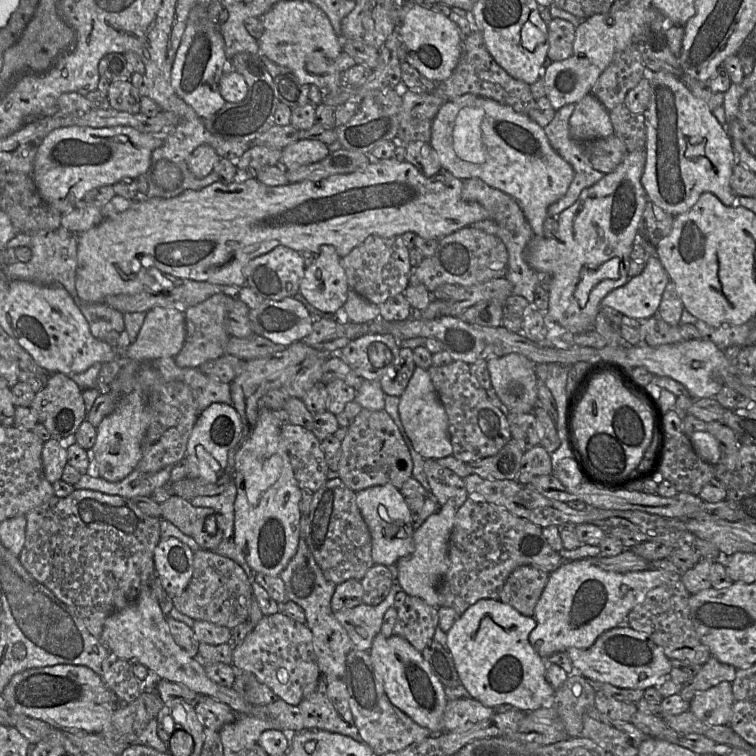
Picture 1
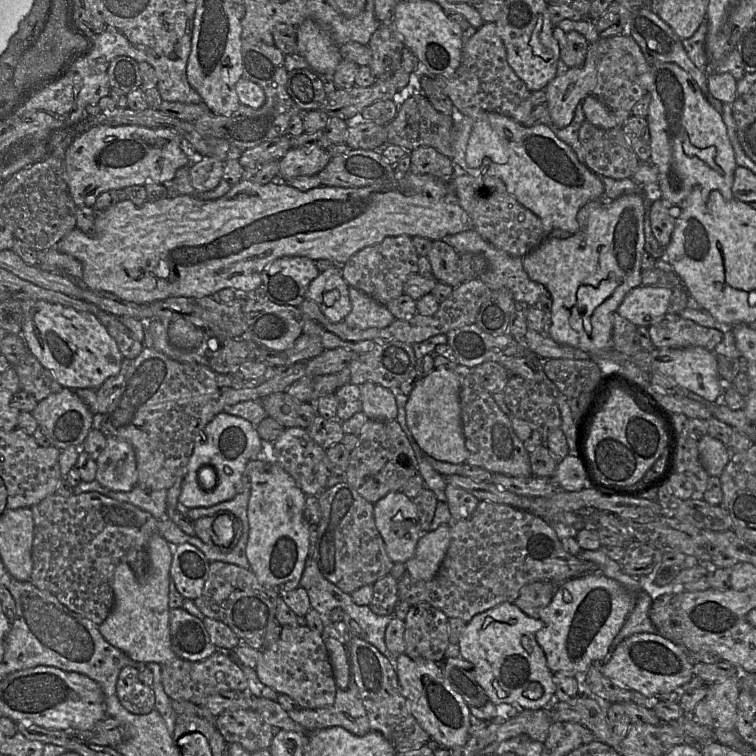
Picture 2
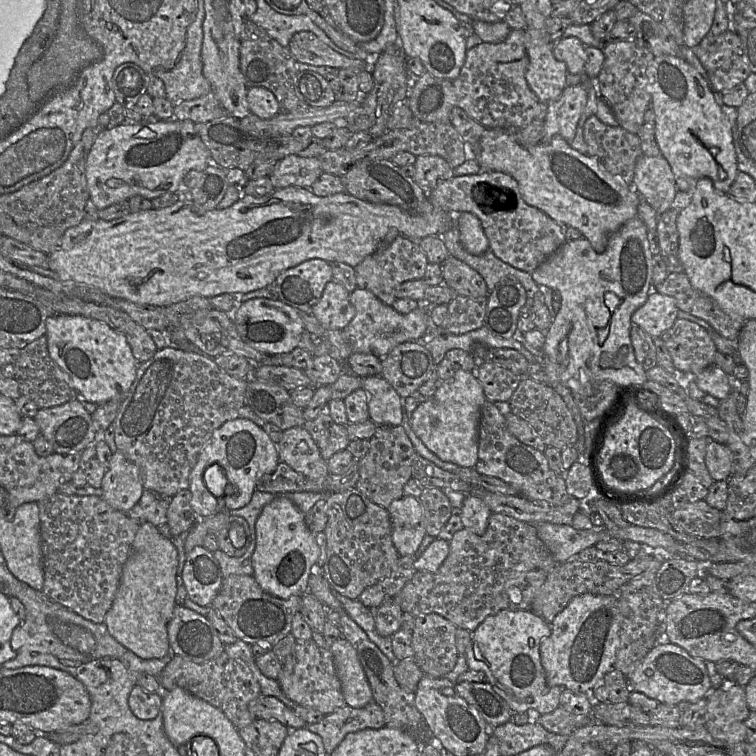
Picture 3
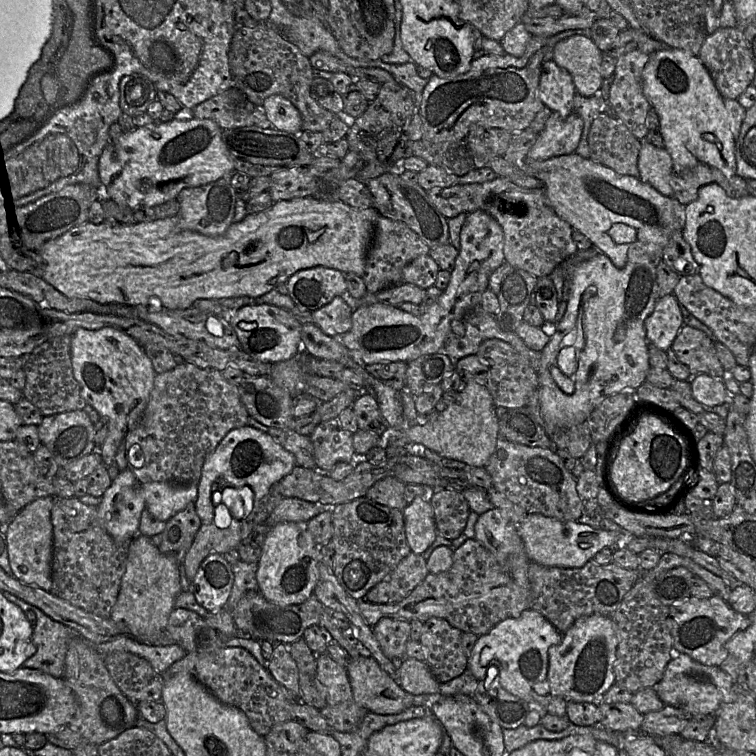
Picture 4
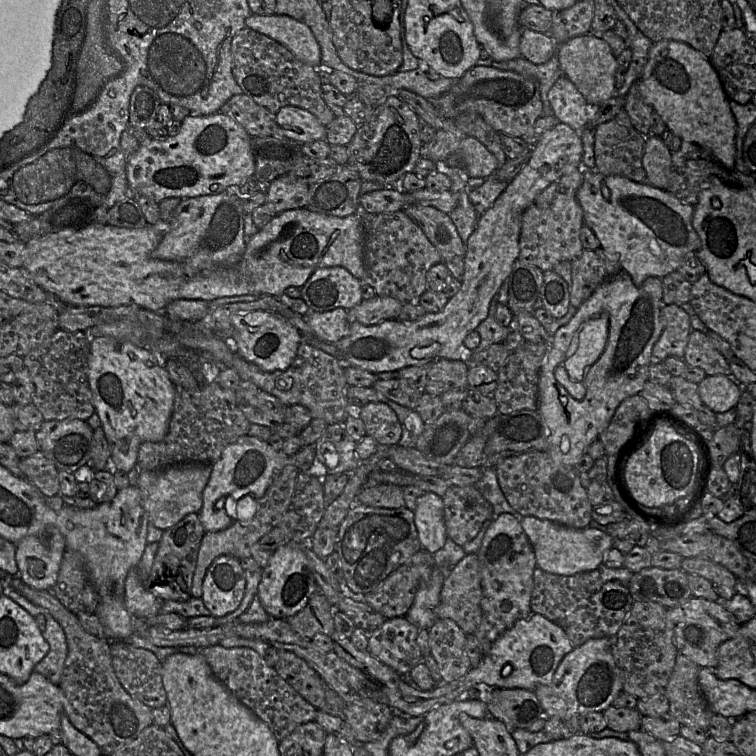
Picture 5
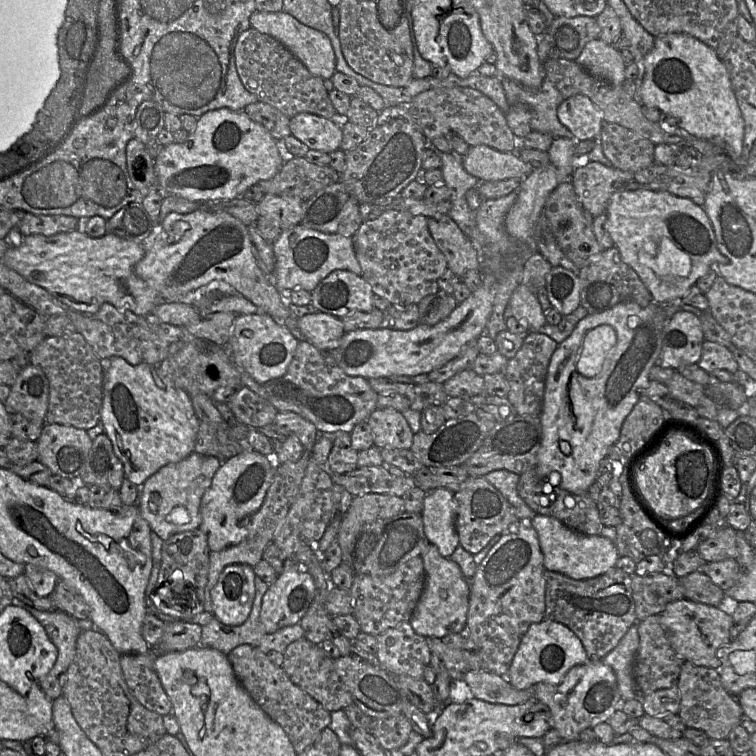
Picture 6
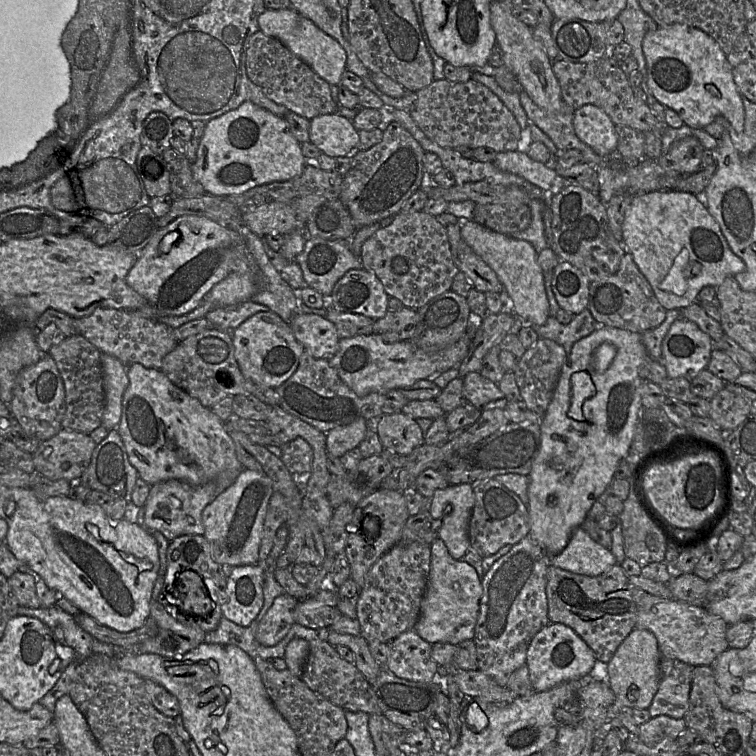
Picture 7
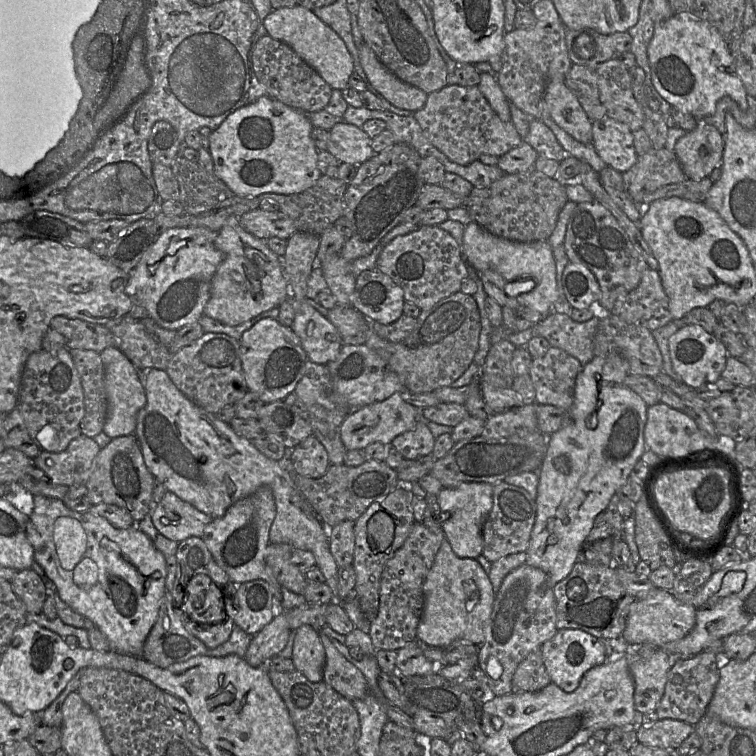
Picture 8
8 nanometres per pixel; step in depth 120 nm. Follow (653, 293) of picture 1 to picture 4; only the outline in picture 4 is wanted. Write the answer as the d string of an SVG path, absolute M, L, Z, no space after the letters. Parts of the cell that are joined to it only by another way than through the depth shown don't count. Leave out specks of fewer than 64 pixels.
M673 294L659 297L653 312L644 322L649 343L667 351L684 325L680 304Z

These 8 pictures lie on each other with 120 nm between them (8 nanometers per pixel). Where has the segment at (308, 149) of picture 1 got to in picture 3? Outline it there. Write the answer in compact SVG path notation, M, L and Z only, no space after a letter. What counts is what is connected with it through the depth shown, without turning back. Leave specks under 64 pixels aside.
M288 155L277 162L270 177L274 189L285 187L310 189L322 173L319 158Z

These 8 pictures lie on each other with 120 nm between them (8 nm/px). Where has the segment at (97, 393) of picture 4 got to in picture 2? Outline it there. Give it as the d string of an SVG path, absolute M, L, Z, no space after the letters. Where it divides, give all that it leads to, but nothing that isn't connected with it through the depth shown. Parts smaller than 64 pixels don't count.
M23 300L20 306L21 337L29 352L52 373L62 387L96 390L109 377L119 373L124 356L106 327L92 313L43 300Z

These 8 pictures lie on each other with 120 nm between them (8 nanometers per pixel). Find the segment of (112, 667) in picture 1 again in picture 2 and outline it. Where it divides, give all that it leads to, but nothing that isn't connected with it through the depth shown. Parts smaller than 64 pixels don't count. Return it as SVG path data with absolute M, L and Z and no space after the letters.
M126 666L119 673L116 693L120 703L136 715L148 714L155 709L155 693L144 684L134 666Z

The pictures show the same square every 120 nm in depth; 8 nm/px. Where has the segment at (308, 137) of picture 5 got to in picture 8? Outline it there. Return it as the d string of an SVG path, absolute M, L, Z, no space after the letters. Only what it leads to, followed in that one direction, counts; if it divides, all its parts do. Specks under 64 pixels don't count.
M342 121L328 132L327 151L342 163L360 165L375 155L371 148L371 138L362 128Z

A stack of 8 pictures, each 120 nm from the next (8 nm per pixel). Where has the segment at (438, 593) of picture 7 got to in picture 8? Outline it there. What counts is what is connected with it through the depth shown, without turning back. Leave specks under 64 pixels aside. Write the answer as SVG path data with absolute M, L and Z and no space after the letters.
M443 540L423 586L424 609L417 629L417 639L421 644L445 648L453 642L471 642L481 645L485 641L485 624L490 617L495 591L489 574L476 559L458 557L449 541Z

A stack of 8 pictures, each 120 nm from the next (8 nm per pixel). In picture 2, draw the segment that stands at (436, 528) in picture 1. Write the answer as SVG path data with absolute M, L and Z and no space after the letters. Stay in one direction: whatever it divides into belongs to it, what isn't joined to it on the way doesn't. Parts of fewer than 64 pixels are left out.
M442 524L420 537L414 556L404 563L414 580L429 581L437 574L450 544L450 530L450 524Z

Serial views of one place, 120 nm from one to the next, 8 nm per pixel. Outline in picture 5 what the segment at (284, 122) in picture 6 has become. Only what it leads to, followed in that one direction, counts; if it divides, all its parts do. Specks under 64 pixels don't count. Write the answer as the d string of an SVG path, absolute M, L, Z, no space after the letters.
M246 94L232 96L220 109L220 113L225 114L242 126L251 137L273 136L273 130L278 126L275 114L266 108L256 104L251 97Z

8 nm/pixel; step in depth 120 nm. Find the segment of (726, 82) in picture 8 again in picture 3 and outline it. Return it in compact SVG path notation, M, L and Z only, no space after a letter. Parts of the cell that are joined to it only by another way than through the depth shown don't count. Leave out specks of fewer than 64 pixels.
M671 55L655 56L647 69L647 78L647 91L655 113L656 142L672 169L677 190L693 193L699 179L709 178L716 191L728 194L738 173L735 146L729 120L716 103L708 81L685 59Z

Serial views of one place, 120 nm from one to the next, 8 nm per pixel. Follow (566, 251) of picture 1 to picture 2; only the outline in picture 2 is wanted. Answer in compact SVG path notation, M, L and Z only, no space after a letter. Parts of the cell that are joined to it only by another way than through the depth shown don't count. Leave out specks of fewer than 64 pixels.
M630 193L612 201L604 198L584 205L577 214L579 230L568 238L549 236L523 257L529 278L549 290L553 297L550 327L547 335L554 341L582 349L589 354L610 347L613 315L625 295L641 283L641 258L644 249L644 218L648 199L642 193Z

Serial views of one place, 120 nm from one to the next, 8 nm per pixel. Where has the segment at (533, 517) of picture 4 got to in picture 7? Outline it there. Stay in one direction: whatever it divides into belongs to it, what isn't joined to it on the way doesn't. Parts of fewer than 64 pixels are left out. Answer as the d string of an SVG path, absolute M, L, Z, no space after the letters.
M580 527L573 532L567 546L548 559L549 565L585 576L599 576L618 564L608 548L597 543Z

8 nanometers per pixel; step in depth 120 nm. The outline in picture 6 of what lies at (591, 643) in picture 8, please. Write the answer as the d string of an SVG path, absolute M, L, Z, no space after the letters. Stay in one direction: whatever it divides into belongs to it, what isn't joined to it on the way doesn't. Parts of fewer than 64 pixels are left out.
M544 619L530 625L522 636L506 679L518 690L527 690L539 683L558 685L573 667L587 661L584 646L574 632L561 623Z

